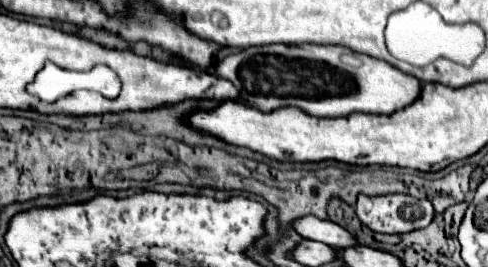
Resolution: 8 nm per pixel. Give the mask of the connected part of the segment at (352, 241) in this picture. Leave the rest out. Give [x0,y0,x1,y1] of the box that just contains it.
[295,215,357,247]

